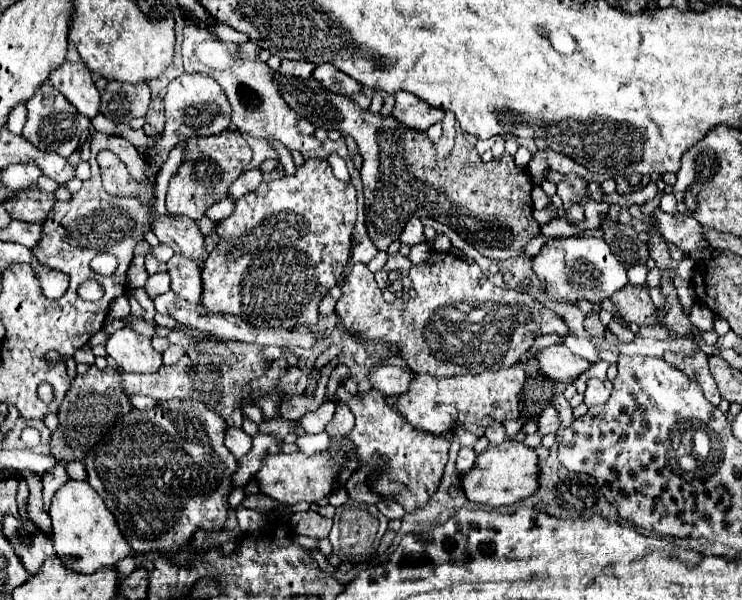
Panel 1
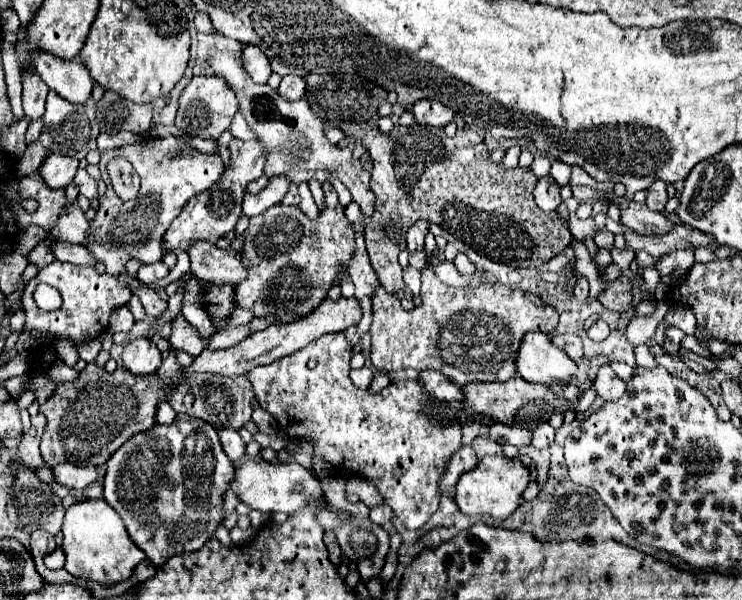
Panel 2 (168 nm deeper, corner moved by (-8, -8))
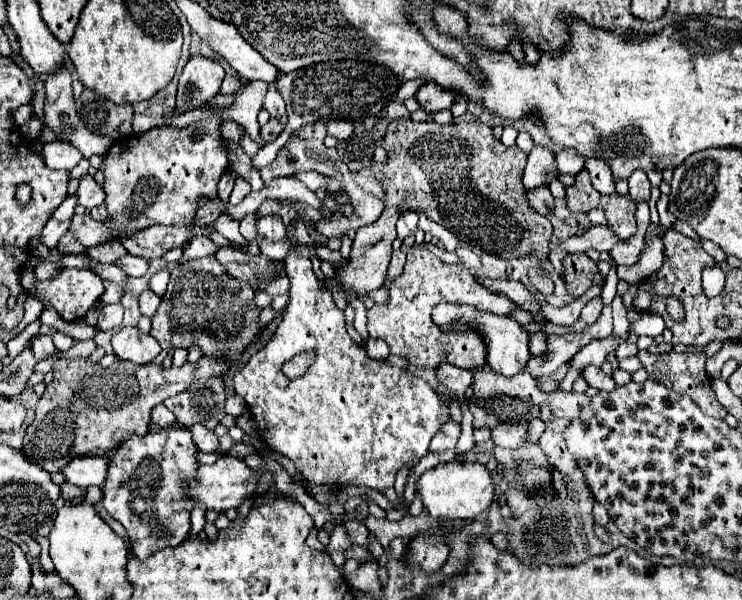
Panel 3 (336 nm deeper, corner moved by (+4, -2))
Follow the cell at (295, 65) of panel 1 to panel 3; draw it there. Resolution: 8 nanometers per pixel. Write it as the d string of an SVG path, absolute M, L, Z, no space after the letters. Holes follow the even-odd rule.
M272 81L272 83L268 85L268 93L266 93L266 99L264 99L264 109L266 109L272 117L276 117L276 119L280 119L280 117L286 115L284 99L282 99L282 95L276 91L276 81Z

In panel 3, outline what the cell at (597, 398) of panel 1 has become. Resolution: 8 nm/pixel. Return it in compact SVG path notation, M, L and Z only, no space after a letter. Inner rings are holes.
M588 365L588 367L582 371L582 377L586 379L586 383L588 383L590 387L594 387L594 389L598 389L598 391L612 391L612 389L616 387L614 379L608 377L608 375L604 375L602 369L596 367L596 365Z

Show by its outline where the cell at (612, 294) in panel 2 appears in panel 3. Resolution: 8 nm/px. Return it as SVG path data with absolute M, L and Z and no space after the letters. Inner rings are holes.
M586 253L568 255L564 261L564 281L566 289L574 297L582 297L592 285L602 285L604 277L598 271L596 263Z

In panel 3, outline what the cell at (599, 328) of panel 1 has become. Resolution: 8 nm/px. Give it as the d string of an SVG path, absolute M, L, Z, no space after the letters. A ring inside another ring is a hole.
M594 297L594 299L592 299L592 301L588 301L588 303L586 303L586 307L582 309L580 319L582 319L582 321L586 321L588 325L592 325L592 323L598 319L600 311L602 311L602 301L600 301L598 297Z

